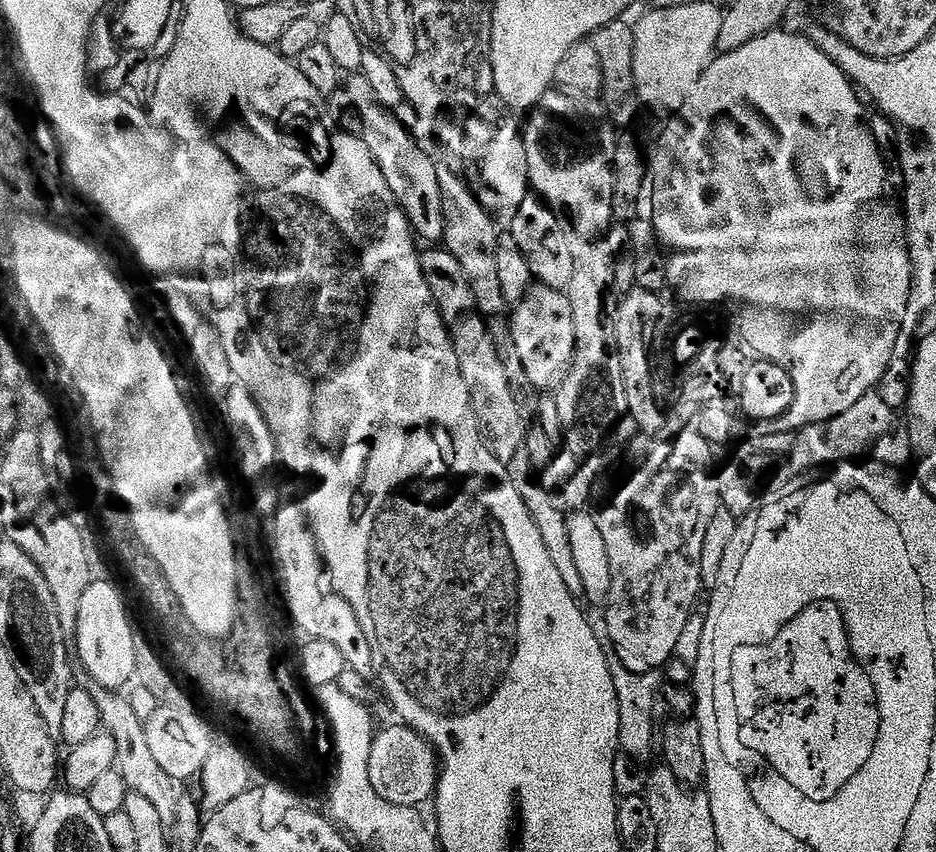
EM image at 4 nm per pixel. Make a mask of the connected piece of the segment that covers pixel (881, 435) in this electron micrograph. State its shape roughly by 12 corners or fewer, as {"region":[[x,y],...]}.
{"region":[[875,394],[795,433],[788,464],[913,459],[897,409]]}

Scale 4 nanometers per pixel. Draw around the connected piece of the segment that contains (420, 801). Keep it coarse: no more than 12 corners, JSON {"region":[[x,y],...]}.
{"region":[[396,722],[375,733],[370,786],[394,806],[436,795],[435,748]]}

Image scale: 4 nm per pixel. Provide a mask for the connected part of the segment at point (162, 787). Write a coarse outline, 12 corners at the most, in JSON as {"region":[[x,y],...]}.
{"region":[[91,689],[127,787],[175,822],[181,793],[123,695]]}

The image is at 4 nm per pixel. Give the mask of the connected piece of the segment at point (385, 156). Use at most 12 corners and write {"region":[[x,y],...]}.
{"region":[[364,76],[346,90],[390,194],[425,245],[444,238],[430,158]]}

